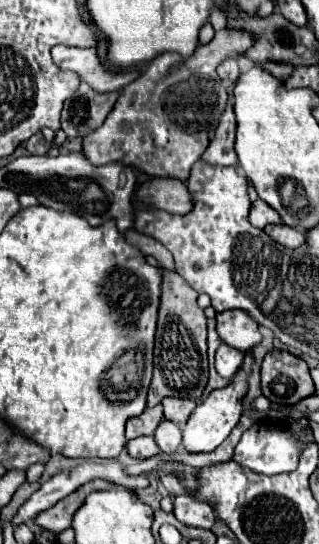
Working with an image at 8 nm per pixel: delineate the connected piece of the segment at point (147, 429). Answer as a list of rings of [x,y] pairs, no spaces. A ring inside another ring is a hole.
[[[162,405],[146,409],[142,415],[134,417],[134,419],[128,419],[128,423],[126,423],[126,439],[130,441],[130,439],[142,437],[142,435],[154,435],[154,431],[156,431],[156,427],[160,425],[162,419],[164,419]]]

